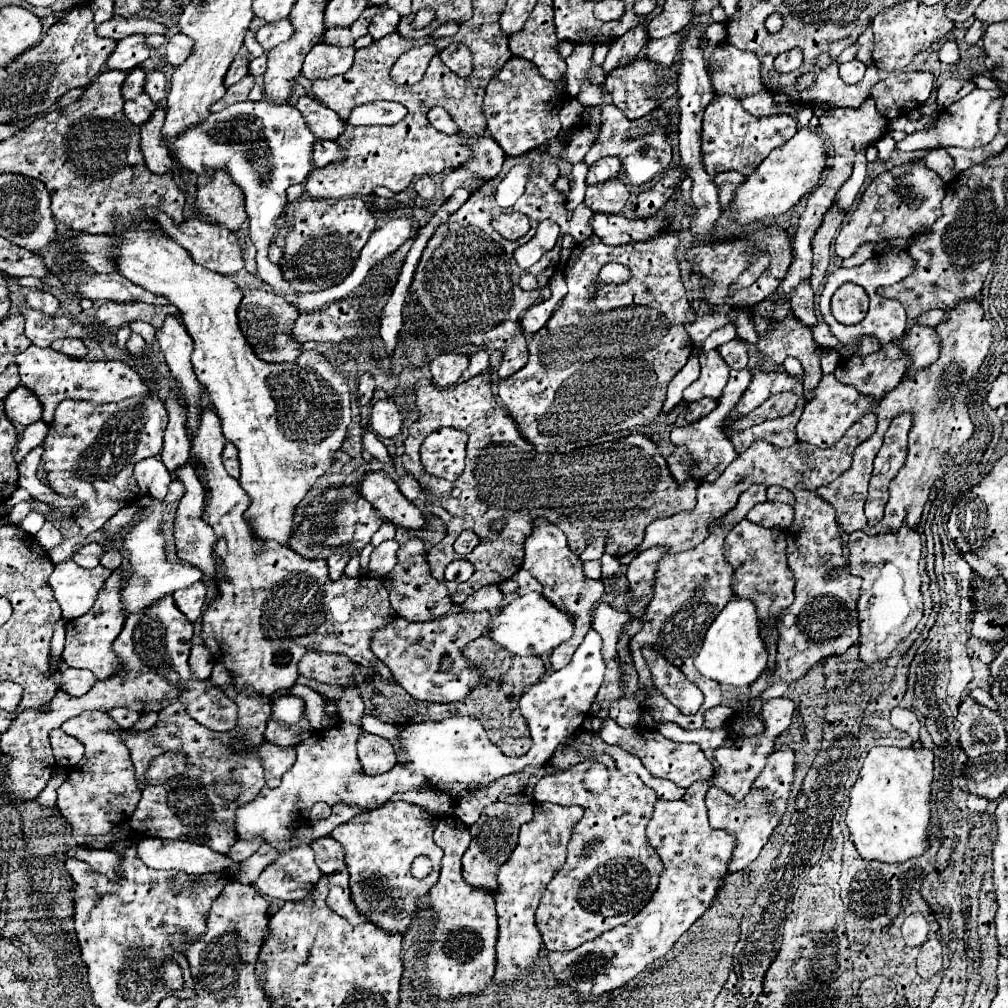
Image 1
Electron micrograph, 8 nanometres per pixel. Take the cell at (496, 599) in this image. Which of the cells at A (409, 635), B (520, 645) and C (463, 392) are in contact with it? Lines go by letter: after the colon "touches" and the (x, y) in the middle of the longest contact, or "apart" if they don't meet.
A: touches (474, 612)
B: touches (501, 609)
C: touches (476, 591)

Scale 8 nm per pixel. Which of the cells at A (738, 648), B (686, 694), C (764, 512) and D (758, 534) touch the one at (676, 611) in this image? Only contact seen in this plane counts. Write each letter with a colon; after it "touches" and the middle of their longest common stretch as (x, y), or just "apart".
A: touches (702, 642)
B: touches (683, 674)
C: touches (754, 505)
D: touches (726, 560)

